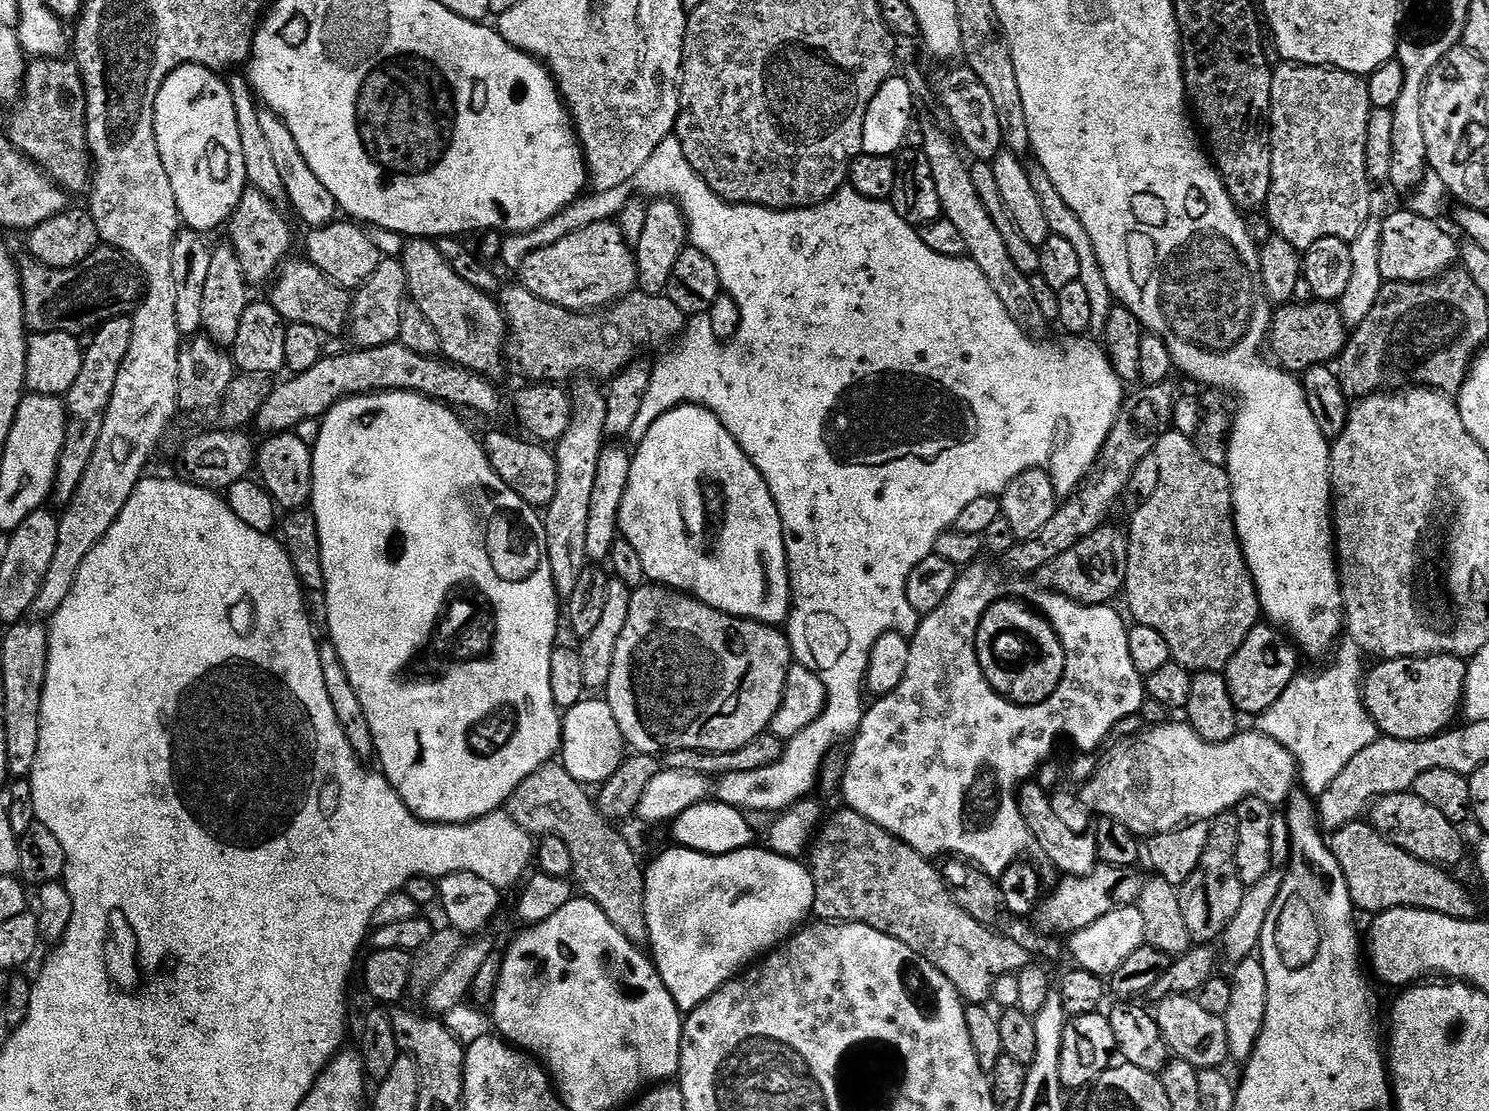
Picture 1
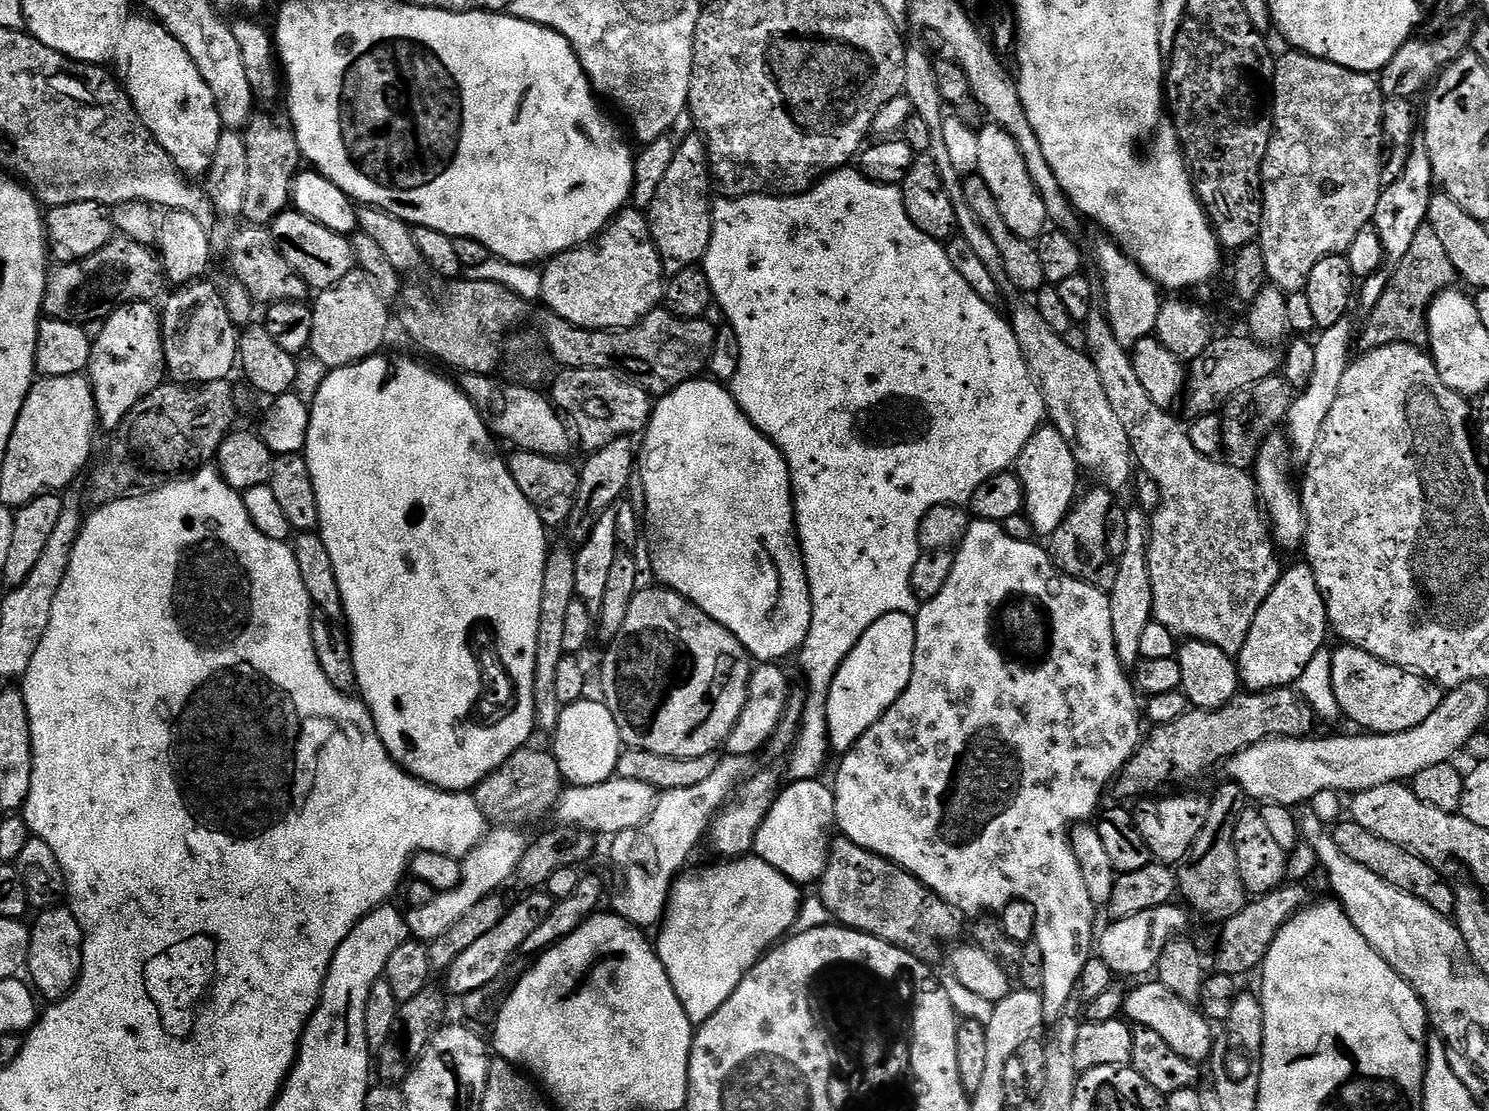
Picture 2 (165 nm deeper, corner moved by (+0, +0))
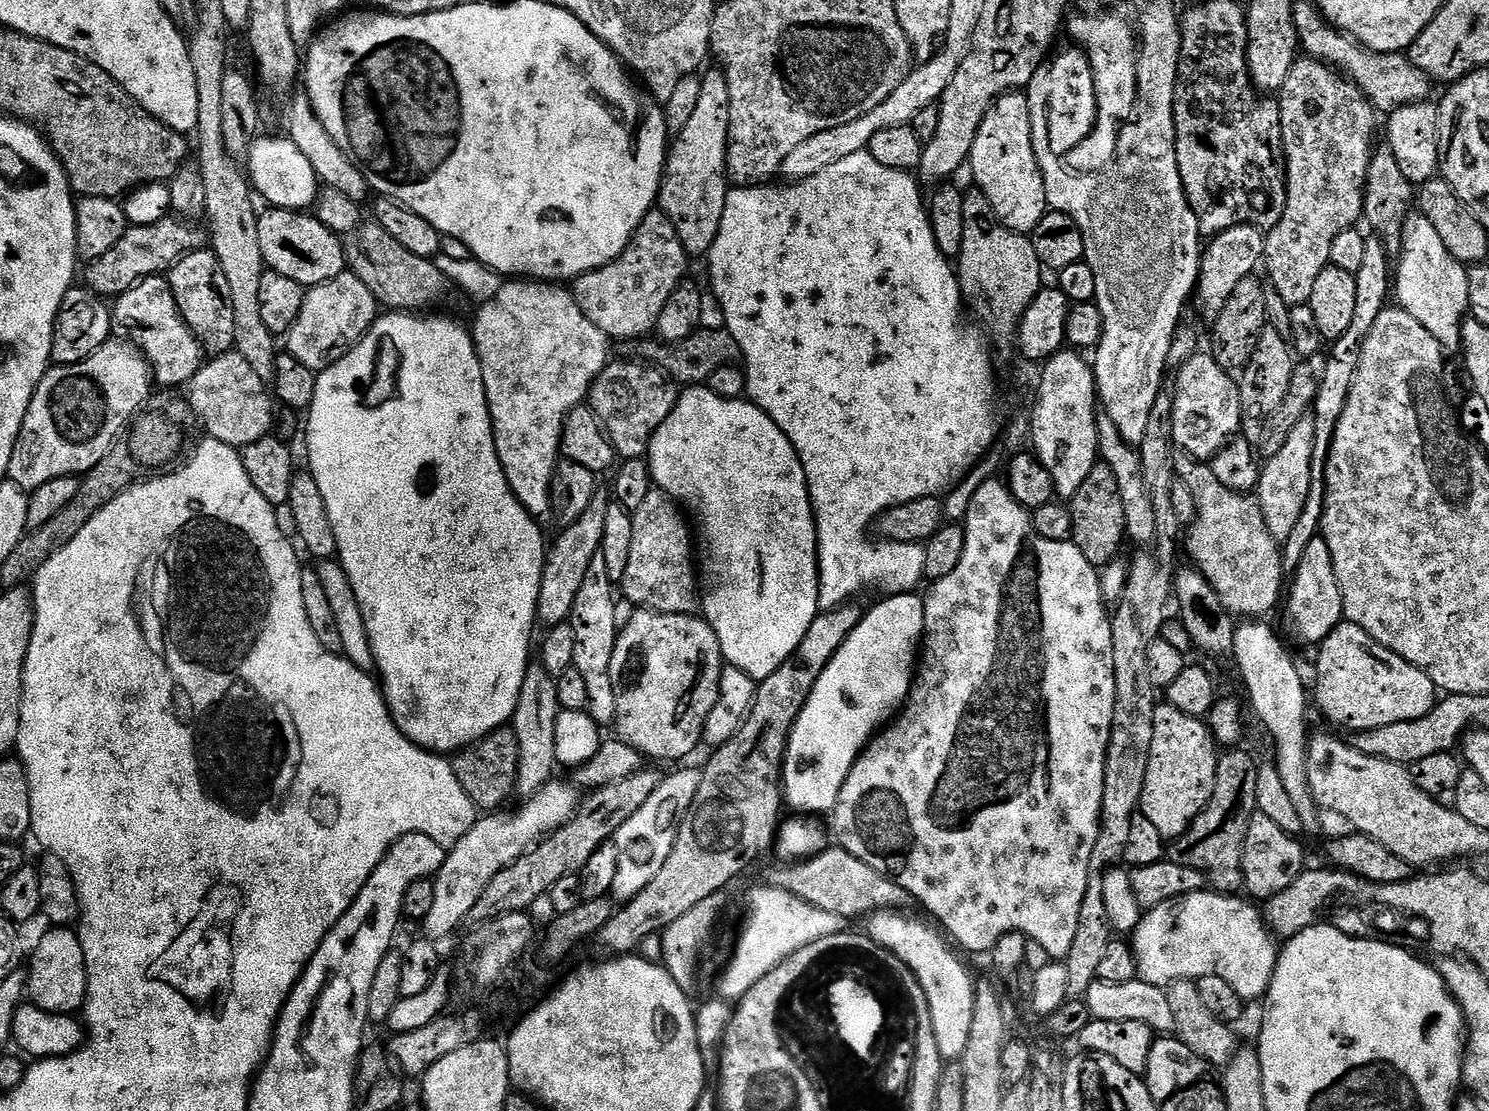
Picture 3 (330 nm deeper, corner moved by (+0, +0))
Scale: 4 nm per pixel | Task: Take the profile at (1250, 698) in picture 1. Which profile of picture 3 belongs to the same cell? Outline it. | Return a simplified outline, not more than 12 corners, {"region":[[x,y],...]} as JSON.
{"region":[[1317,534],[1286,592],[1292,632],[1318,646],[1344,620],[1330,546]]}

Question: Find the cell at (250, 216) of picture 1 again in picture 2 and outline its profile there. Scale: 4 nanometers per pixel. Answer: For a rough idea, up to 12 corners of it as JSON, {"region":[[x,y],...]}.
{"region":[[253,115],[242,216],[271,225],[302,164],[291,131]]}

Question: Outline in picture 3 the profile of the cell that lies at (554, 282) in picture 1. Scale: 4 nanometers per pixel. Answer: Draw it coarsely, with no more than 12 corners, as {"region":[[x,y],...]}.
{"region":[[653,210],[570,291],[609,341],[655,329],[688,251]]}

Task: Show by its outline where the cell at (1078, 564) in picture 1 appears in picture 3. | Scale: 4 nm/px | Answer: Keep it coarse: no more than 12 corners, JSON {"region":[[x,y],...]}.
{"region":[[1097,462],[1070,501],[1074,540],[1092,564],[1117,559],[1126,510]]}

